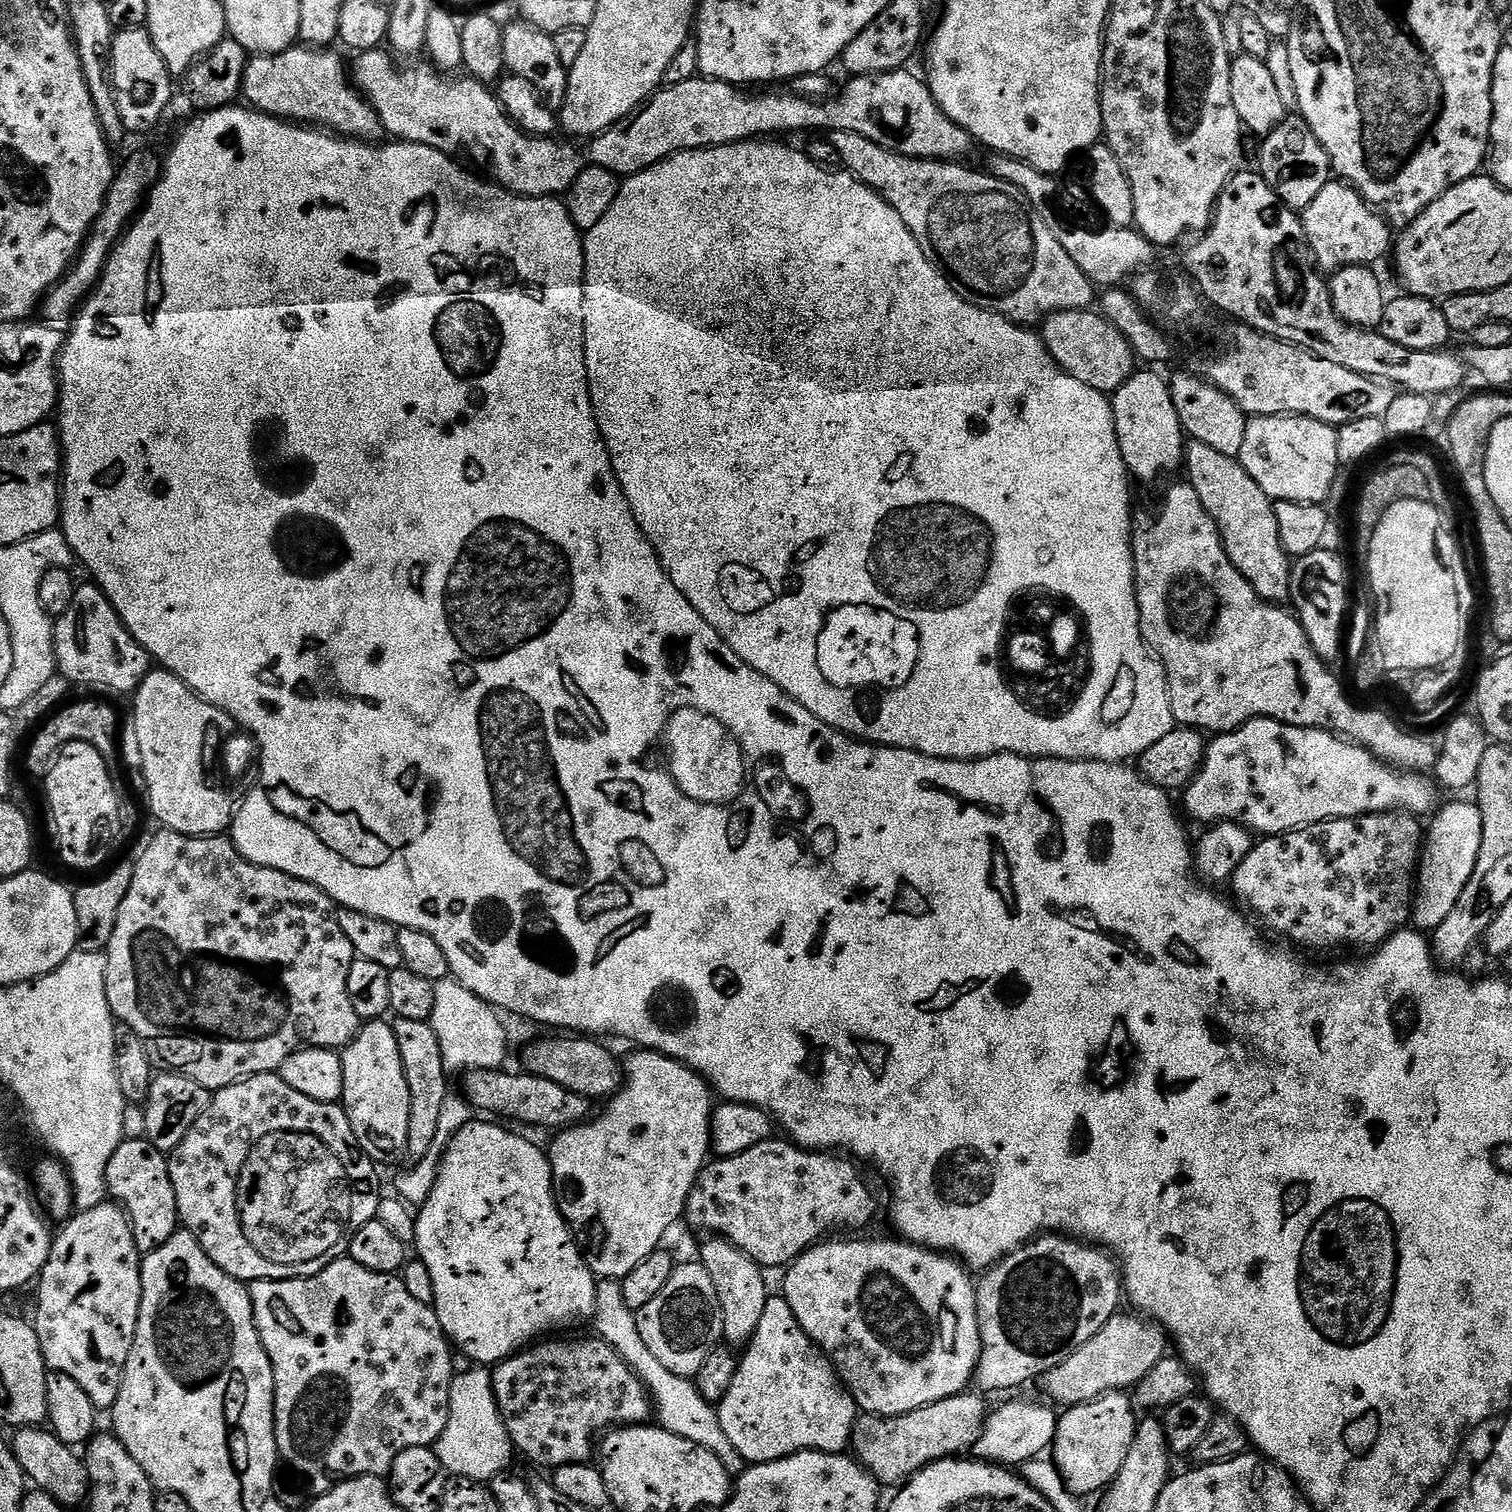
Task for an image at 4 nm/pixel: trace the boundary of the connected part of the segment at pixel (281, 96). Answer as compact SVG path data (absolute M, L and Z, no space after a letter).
M293 46L282 50L273 56L253 55L248 61L242 78L240 91L243 99L258 112L267 112L269 116L279 116L281 120L299 122L305 126L319 126L333 134L345 138L363 140L365 142L380 142L386 133L378 114L373 110L370 101L365 100L350 79L346 60L336 52L328 52L324 46Z

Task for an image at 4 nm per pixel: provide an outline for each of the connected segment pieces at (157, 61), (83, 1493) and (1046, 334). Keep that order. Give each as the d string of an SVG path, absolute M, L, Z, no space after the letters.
M147 27L121 28L112 38L112 85L118 98L118 114L122 114L122 122L129 133L148 132L164 116L168 103L172 100L173 77L168 71L166 62L162 62L162 54L154 46Z
M47 1427L15 1429L13 1440L10 1440L12 1454L20 1464L29 1481L32 1480L39 1491L53 1496L65 1510L72 1510L85 1503L90 1496L88 1483L88 1466L83 1459L75 1456L73 1449L64 1444Z
M1066 310L1053 312L1043 321L1042 339L1048 352L1078 382L1086 382L1094 390L1111 394L1119 390L1137 371L1138 357L1130 342L1107 318L1096 310Z

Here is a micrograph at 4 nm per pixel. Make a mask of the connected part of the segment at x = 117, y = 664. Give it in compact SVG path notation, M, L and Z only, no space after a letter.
M81 583L77 587L74 602L70 602L70 610L66 610L66 614L60 616L54 624L56 666L59 675L67 679L69 685L76 687L77 684L80 688L93 688L96 692L135 693L150 671L150 657L144 647L128 633L103 590L97 588L95 583L87 583Z

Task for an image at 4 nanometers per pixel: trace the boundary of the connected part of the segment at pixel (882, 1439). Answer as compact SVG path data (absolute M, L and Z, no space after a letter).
M965 1390L958 1396L947 1396L942 1398L942 1402L922 1406L901 1416L861 1415L856 1421L856 1429L852 1431L851 1451L881 1485L903 1485L926 1465L967 1453L964 1451L975 1445L984 1432L990 1408L984 1405L983 1395L971 1396L970 1393Z

